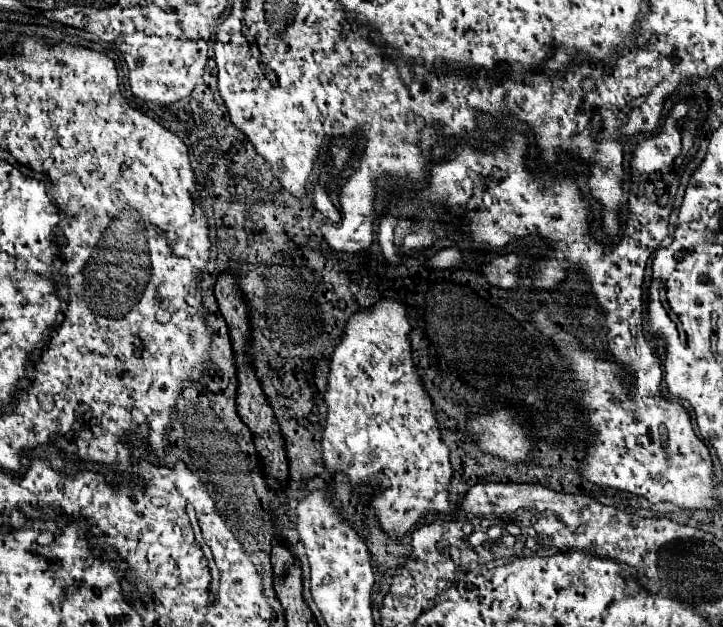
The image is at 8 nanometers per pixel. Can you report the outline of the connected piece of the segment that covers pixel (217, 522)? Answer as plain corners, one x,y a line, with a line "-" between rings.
213,511
211,515
201,515
199,517
199,523
201,523
201,529
203,529
203,537
205,537
205,543
213,549
213,543
221,537
231,537
231,531
227,529
225,521

